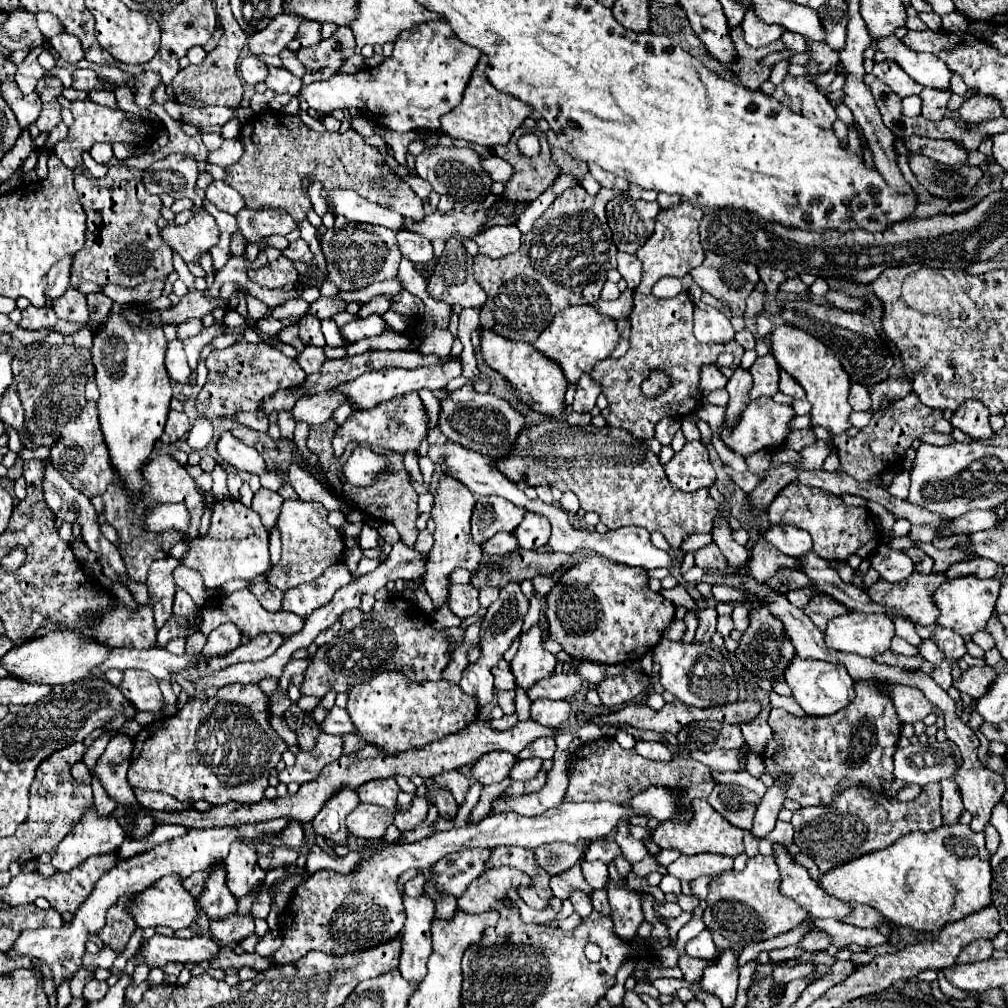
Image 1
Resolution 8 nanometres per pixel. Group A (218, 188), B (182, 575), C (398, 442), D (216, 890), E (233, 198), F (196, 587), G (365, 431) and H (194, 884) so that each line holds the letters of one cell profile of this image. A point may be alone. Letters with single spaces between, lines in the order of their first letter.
A E
B F
C G
D
H

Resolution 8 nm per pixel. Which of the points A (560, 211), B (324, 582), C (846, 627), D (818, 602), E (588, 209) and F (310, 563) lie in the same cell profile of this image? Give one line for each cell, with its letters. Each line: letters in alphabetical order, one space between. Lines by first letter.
A E
B
C
D
F

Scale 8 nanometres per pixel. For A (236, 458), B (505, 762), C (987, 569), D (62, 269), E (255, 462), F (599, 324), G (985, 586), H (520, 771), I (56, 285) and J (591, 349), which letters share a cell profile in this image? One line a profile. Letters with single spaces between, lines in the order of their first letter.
A E
B
C
D I
F J
G
H

